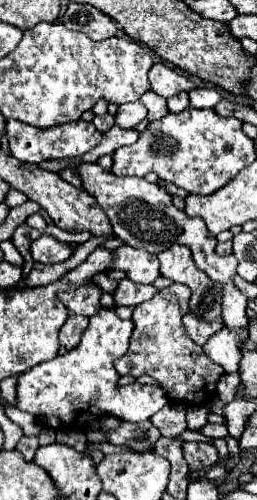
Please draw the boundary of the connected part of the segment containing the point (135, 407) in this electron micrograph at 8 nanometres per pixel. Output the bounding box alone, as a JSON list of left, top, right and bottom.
[16,309,169,429]

